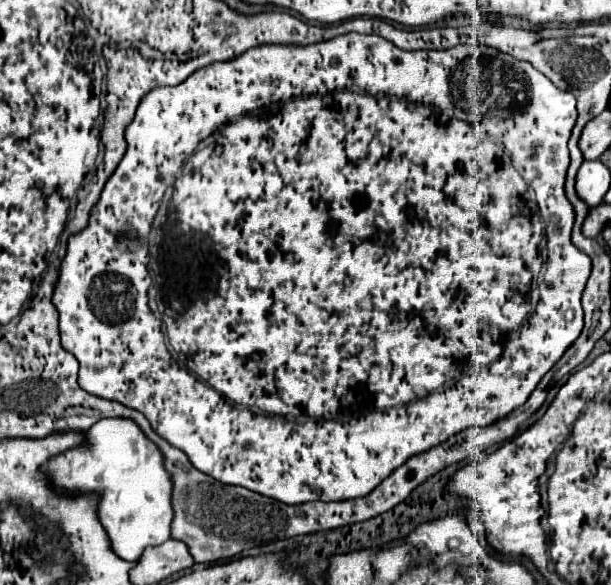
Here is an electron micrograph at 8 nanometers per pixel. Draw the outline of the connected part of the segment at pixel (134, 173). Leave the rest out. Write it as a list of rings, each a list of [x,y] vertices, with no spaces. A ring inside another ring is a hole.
[[[350,32],[350,34],[342,34],[342,36],[336,36],[336,38],[332,38],[332,40],[326,40],[326,42],[318,42],[318,44],[312,44],[312,46],[300,46],[300,48],[296,48],[296,46],[256,46],[256,50],[246,50],[246,52],[244,52],[244,54],[242,54],[242,56],[240,56],[240,58],[234,58],[234,60],[232,60],[232,62],[214,62],[214,64],[212,64],[212,66],[206,66],[206,68],[204,68],[204,70],[196,70],[196,72],[192,72],[192,74],[190,74],[190,76],[188,76],[188,78],[186,78],[186,80],[184,80],[184,82],[182,82],[182,84],[178,84],[178,86],[174,86],[174,88],[156,88],[156,90],[152,90],[152,92],[150,92],[150,94],[146,94],[146,96],[144,96],[144,100],[142,100],[142,102],[140,102],[140,106],[138,106],[138,112],[136,112],[136,118],[134,118],[134,122],[132,122],[132,124],[130,124],[130,126],[128,126],[128,130],[126,130],[126,142],[128,142],[128,150],[126,150],[126,154],[124,154],[124,158],[122,158],[122,162],[120,162],[120,164],[118,164],[118,168],[116,168],[116,172],[114,172],[114,174],[112,174],[112,178],[110,178],[110,180],[108,180],[108,182],[106,182],[106,186],[104,186],[104,192],[102,192],[102,196],[100,196],[100,200],[98,200],[98,206],[96,206],[96,210],[92,210],[92,218],[90,218],[90,224],[88,224],[88,228],[86,228],[86,230],[84,230],[84,232],[80,232],[80,234],[76,234],[76,236],[70,236],[70,240],[68,240],[68,252],[66,252],[66,258],[64,258],[64,262],[62,262],[62,268],[60,268],[60,278],[58,278],[58,282],[56,282],[56,290],[54,290],[54,298],[52,298],[52,302],[54,302],[54,306],[56,306],[56,308],[58,308],[58,314],[60,314],[60,336],[62,336],[62,346],[64,346],[64,348],[66,348],[66,350],[68,350],[68,352],[72,352],[72,354],[74,354],[74,356],[76,356],[76,358],[78,358],[78,362],[80,362],[80,372],[78,372],[78,382],[80,382],[80,386],[82,386],[82,388],[84,388],[84,390],[86,390],[86,392],[90,392],[90,394],[96,394],[96,396],[100,396],[100,398],[106,398],[106,400],[116,400],[116,402],[122,402],[122,404],[124,404],[124,406],[130,406],[130,408],[136,408],[136,410],[140,410],[140,412],[142,412],[142,414],[144,414],[144,416],[146,416],[146,418],[148,418],[148,420],[150,420],[150,424],[152,424],[152,428],[154,428],[154,430],[156,430],[156,432],[158,432],[158,434],[160,434],[160,436],[162,436],[162,438],[166,438],[166,440],[168,440],[168,442],[172,442],[172,446],[176,446],[176,448],[180,448],[180,450],[184,450],[184,452],[186,452],[186,456],[188,456],[188,458],[190,458],[190,462],[192,462],[192,464],[194,464],[194,466],[196,466],[196,468],[200,468],[200,470],[202,470],[202,472],[208,472],[208,474],[210,474],[210,476],[212,476],[212,478],[216,478],[216,480],[220,480],[220,482],[224,482],[224,484],[238,484],[238,486],[244,486],[244,488],[250,488],[250,490],[256,490],[256,492],[258,492],[258,494],[264,494],[264,496],[270,496],[270,498],[276,498],[276,500],[280,500],[280,502],[288,502],[288,504],[300,504],[300,502],[312,502],[312,500],[324,500],[324,502],[330,502],[330,500],[350,500],[350,498],[360,498],[360,496],[366,496],[366,494],[368,494],[368,492],[372,492],[372,490],[374,490],[374,488],[376,488],[376,486],[378,486],[378,484],[380,484],[380,482],[382,482],[382,480],[384,480],[384,478],[386,478],[386,476],[388,476],[388,474],[392,474],[392,470],[396,470],[396,466],[400,466],[400,464],[404,464],[404,460],[406,460],[406,458],[410,458],[410,456],[412,456],[412,454],[420,454],[420,452],[424,452],[424,450],[428,450],[428,448],[432,448],[432,446],[436,446],[436,444],[440,444],[440,442],[444,442],[444,438],[448,438],[448,436],[452,436],[452,434],[456,434],[456,432],[462,432],[462,430],[466,430],[466,428],[470,428],[470,426],[484,426],[484,424],[486,424],[486,426],[488,426],[488,424],[492,424],[492,422],[496,422],[496,420],[498,420],[498,418],[502,418],[502,416],[506,416],[506,414],[508,414],[508,412],[510,412],[510,410],[514,410],[514,408],[518,408],[518,406],[522,406],[522,402],[526,402],[526,400],[528,400],[528,396],[530,396],[530,394],[532,394],[532,390],[534,390],[534,388],[536,388],[536,386],[538,386],[538,382],[540,382],[540,380],[542,380],[542,376],[544,376],[544,374],[546,374],[546,372],[548,372],[548,370],[550,370],[550,368],[552,368],[552,366],[554,366],[554,364],[556,364],[556,362],[558,362],[558,360],[560,360],[560,356],[562,356],[562,354],[564,354],[564,352],[566,352],[566,348],[568,348],[568,346],[570,346],[570,344],[572,344],[572,342],[574,342],[574,340],[576,340],[576,338],[578,338],[578,336],[580,336],[580,330],[582,330],[582,328],[584,328],[584,312],[582,312],[582,306],[580,306],[580,294],[582,294],[582,290],[584,290],[584,286],[586,286],[586,280],[588,280],[588,274],[590,274],[590,268],[592,268],[592,264],[590,264],[590,258],[588,258],[588,256],[586,256],[586,254],[584,254],[584,252],[580,252],[580,250],[576,250],[576,248],[574,248],[574,246],[572,246],[572,244],[570,244],[570,232],[572,232],[572,222],[574,222],[574,210],[572,210],[572,204],[570,204],[570,202],[568,202],[568,198],[566,198],[566,194],[564,194],[564,178],[566,178],[566,168],[568,168],[568,138],[570,138],[570,132],[572,132],[572,124],[574,124],[574,122],[576,122],[576,98],[572,98],[572,94],[568,94],[568,92],[564,92],[564,90],[560,90],[560,88],[556,88],[556,86],[552,86],[552,82],[548,82],[548,78],[542,78],[542,74],[540,74],[540,72],[536,72],[536,70],[534,70],[534,68],[532,68],[532,64],[528,64],[528,62],[516,62],[516,60],[512,60],[512,58],[510,58],[510,56],[506,56],[506,54],[502,54],[502,52],[498,52],[498,50],[492,50],[492,48],[488,48],[488,46],[482,46],[482,48],[474,48],[474,46],[456,46],[456,48],[452,48],[452,50],[414,50],[414,52],[410,52],[410,50],[400,50],[400,48],[398,48],[398,46],[394,46],[394,44],[392,44],[392,42],[388,42],[388,40],[386,40],[386,38],[380,38],[380,36],[366,36],[366,34],[356,34],[356,32]],[[472,118],[482,118],[482,124],[476,124],[476,122],[474,122],[474,120],[472,120]],[[204,140],[208,140],[208,142],[206,142],[206,146],[204,146],[204,148],[202,148],[202,150],[198,150],[198,152],[194,152],[194,150],[196,150],[196,148],[198,148],[198,144],[200,144],[200,142],[204,142]],[[524,182],[528,182],[528,186],[530,186],[530,188],[532,188],[532,190],[534,190],[534,194],[536,194],[536,202],[538,202],[538,208],[540,208],[540,216],[542,216],[542,218],[544,218],[544,224],[546,224],[546,240],[548,240],[548,258],[546,258],[546,270],[544,270],[544,274],[542,274],[542,280],[540,280],[540,284],[538,284],[538,288],[540,288],[540,300],[538,300],[538,304],[536,304],[536,308],[534,308],[534,310],[532,310],[532,306],[528,306],[528,290],[530,290],[530,288],[532,288],[532,282],[536,282],[536,274],[540,274],[540,262],[542,262],[542,246],[540,246],[540,244],[542,244],[542,228],[540,228],[540,230],[536,230],[536,226],[534,226],[534,212],[532,212],[532,210],[530,210],[530,208],[528,208],[528,202],[526,202],[526,200],[524,200],[524,198],[526,198],[526,194],[528,194],[528,186],[526,186],[526,184],[524,184]],[[172,184],[174,184],[174,196],[172,196],[172,206],[174,206],[174,212],[176,212],[176,226],[174,226],[174,228],[172,228],[172,232],[170,232],[170,230],[168,230],[168,234],[164,234],[164,236],[162,236],[162,238],[158,238],[158,240],[156,240],[156,242],[154,242],[154,244],[152,244],[152,256],[154,256],[154,262],[152,262],[152,264],[150,264],[150,272],[152,272],[152,278],[154,278],[154,286],[156,286],[156,290],[158,290],[158,298],[156,298],[156,306],[158,306],[158,314],[160,314],[160,318],[162,318],[162,320],[164,320],[164,322],[166,322],[166,328],[168,328],[168,336],[170,336],[170,342],[172,342],[172,346],[174,346],[174,348],[176,348],[176,354],[178,354],[178,360],[180,360],[180,362],[182,362],[182,364],[184,364],[184,366],[186,366],[186,368],[184,368],[184,366],[180,366],[180,364],[178,364],[178,362],[176,362],[176,360],[174,360],[174,358],[172,358],[172,354],[170,354],[170,352],[168,352],[168,348],[167,348],[167,346],[166,346],[166,340],[165,340],[165,336],[164,336],[164,334],[163,334],[163,332],[162,332],[162,324],[163,324],[163,321],[162,321],[162,320],[158,320],[158,318],[157,318],[157,317],[156,317],[156,316],[155,316],[155,315],[154,315],[154,314],[152,314],[152,310],[150,310],[150,306],[148,306],[148,286],[150,286],[150,284],[152,284],[152,278],[150,278],[150,274],[148,274],[148,260],[150,260],[150,256],[148,256],[148,242],[150,242],[150,232],[152,232],[152,222],[154,222],[154,216],[156,216],[156,212],[158,212],[158,206],[160,206],[160,202],[162,202],[162,196],[164,196],[164,192],[166,192],[166,190],[168,190],[168,188],[170,188],[170,186],[172,186]],[[190,246],[202,246],[202,252],[190,252]]]

